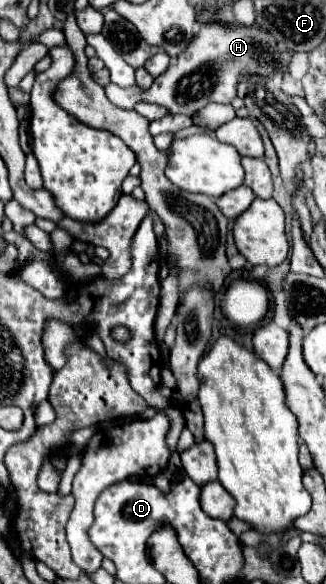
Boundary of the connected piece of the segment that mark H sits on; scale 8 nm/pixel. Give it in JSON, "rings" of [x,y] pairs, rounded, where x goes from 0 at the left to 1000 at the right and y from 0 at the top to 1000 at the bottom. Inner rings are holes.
{"rings":[[[623,39],[574,87],[561,87],[561,94],[549,94],[531,111],[500,128],[488,128],[451,156],[433,156],[426,149],[377,152],[353,142],[334,142],[322,146],[322,159],[340,176],[377,187],[408,187],[420,173],[457,173],[506,183],[518,193],[561,193],[592,200],[641,176],[702,180],[727,166],[721,149],[752,125],[837,135],[844,128],[880,125],[887,104],[893,91],[856,80],[856,74],[844,74],[844,67],[801,46],[696,46],[690,39]]]}

